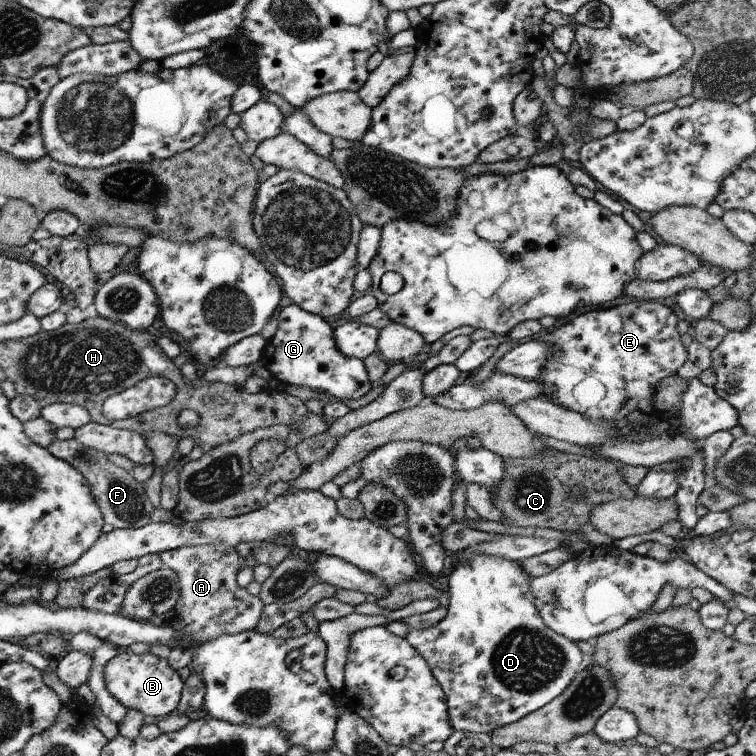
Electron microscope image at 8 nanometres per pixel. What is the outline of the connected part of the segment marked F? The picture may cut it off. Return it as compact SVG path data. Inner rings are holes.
M55 439L49 444L47 450L55 458L71 464L85 478L86 485L90 488L91 496L95 499L105 524L111 524L113 529L126 529L131 526L138 529L151 523L149 516L153 507L143 491L144 483L139 484L130 472L125 472L117 468L115 464L111 464L106 454L81 446L75 439Z

